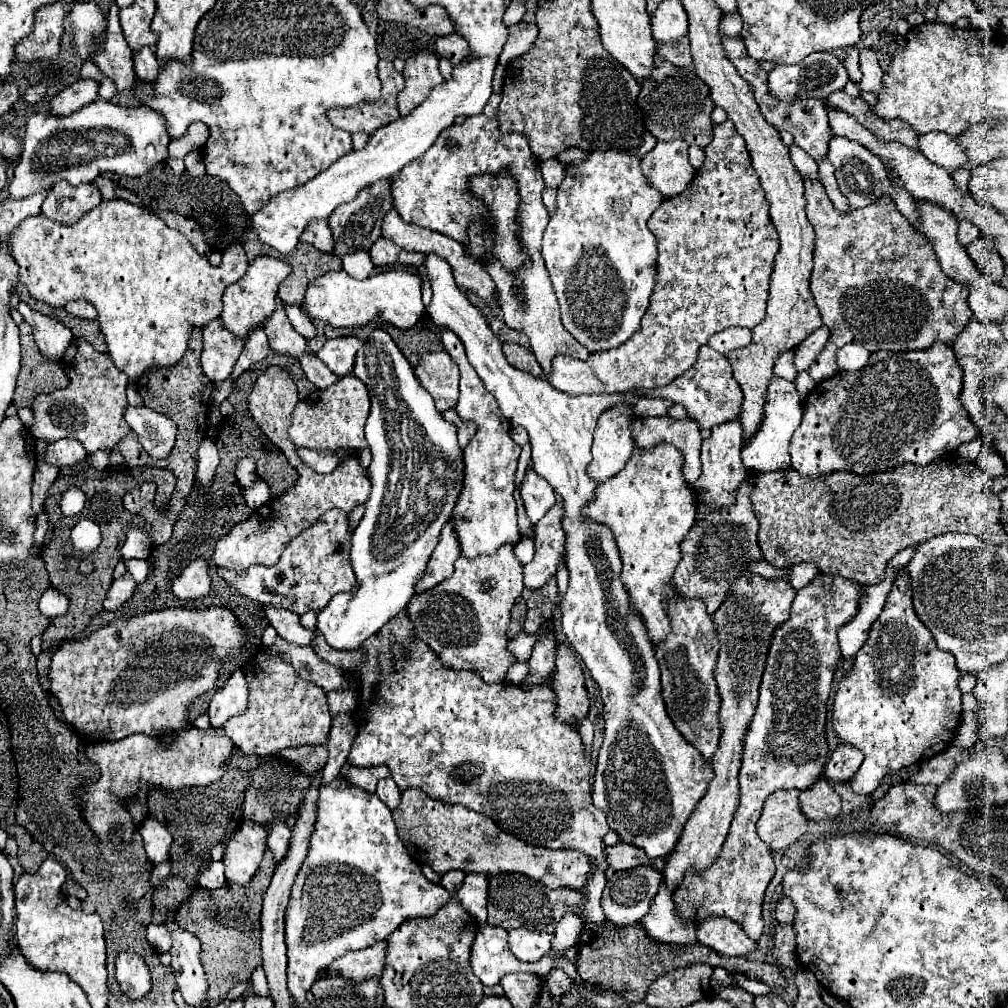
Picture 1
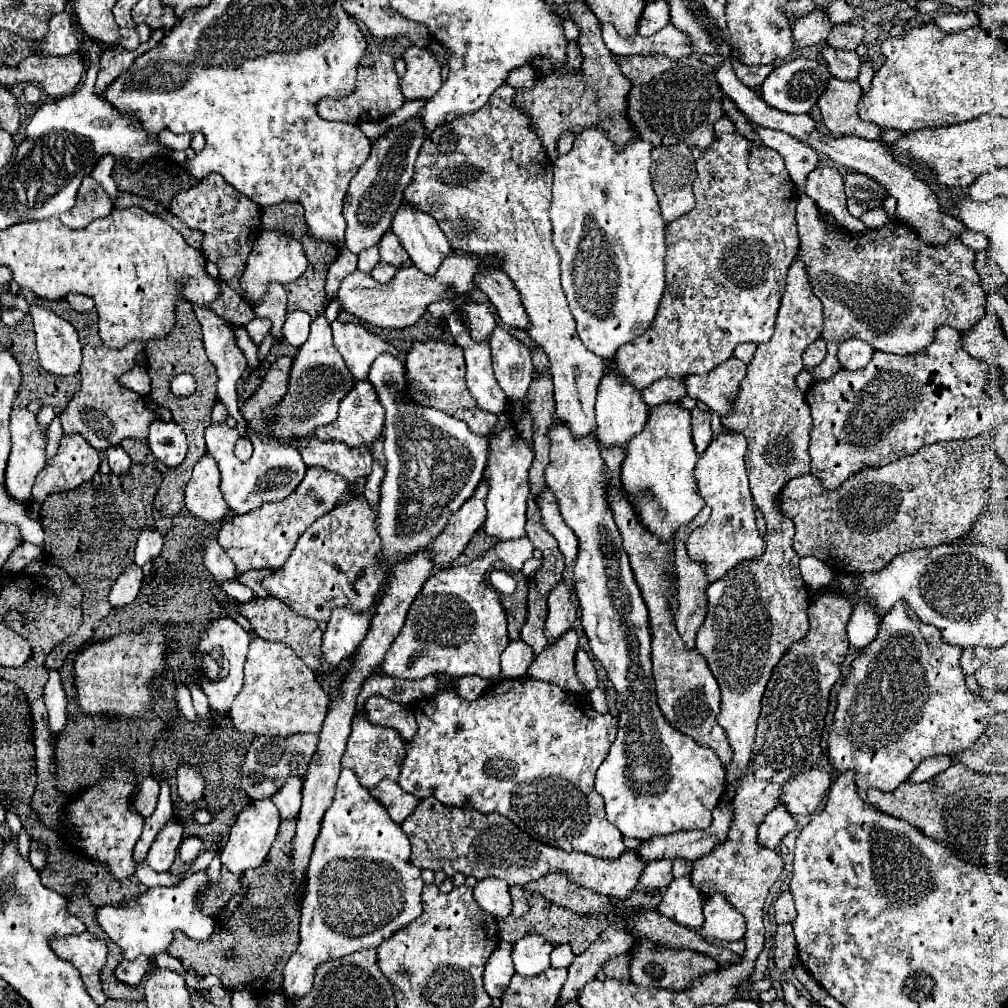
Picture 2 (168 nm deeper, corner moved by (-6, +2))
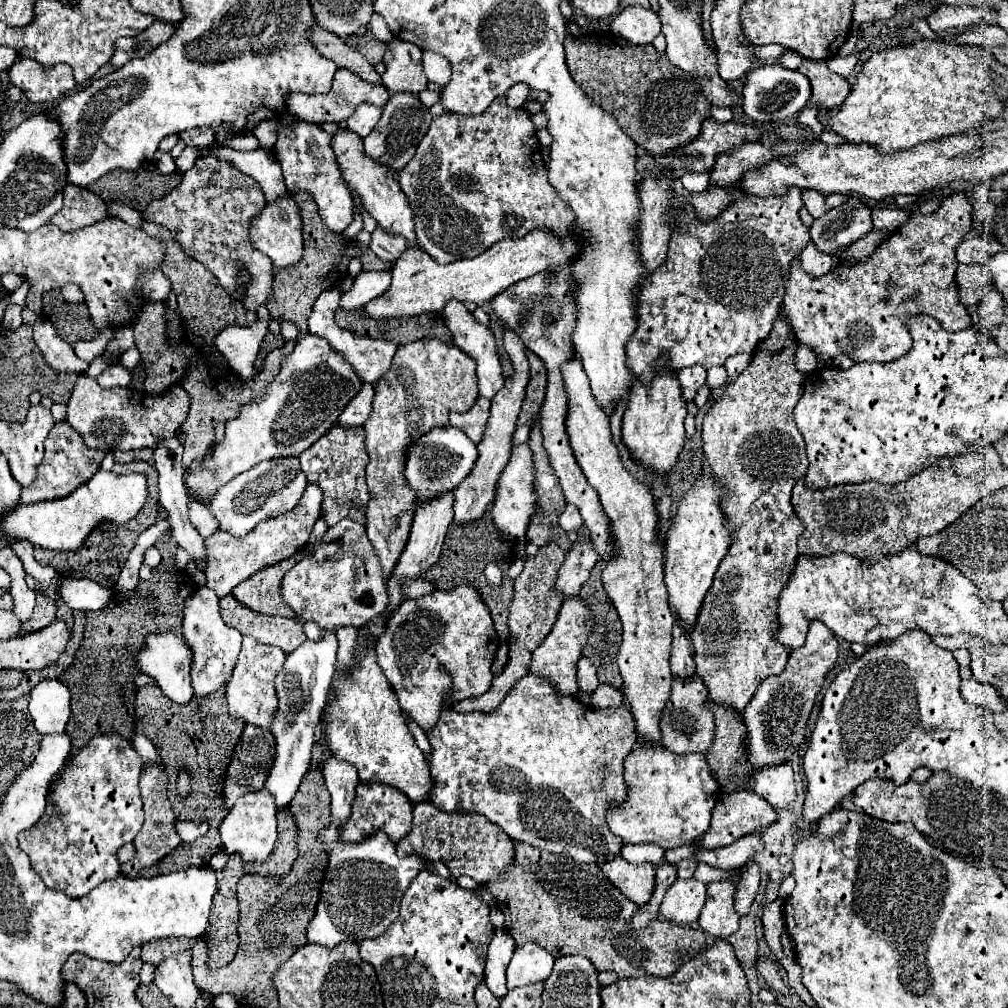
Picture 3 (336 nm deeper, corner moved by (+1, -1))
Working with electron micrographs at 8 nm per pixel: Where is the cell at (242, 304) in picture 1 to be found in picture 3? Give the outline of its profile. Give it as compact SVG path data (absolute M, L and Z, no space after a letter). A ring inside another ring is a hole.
M291 195L279 197L275 203L265 205L265 209L251 219L251 229L249 229L249 239L251 245L269 255L271 263L275 269L283 269L289 265L295 265L301 259L303 253L303 237L301 237L301 217L299 209L293 203Z

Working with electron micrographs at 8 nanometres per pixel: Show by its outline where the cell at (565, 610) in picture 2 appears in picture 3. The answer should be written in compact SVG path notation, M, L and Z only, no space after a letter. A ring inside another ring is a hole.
M589 539L575 543L571 547L571 551L567 553L561 569L559 569L555 589L565 599L579 595L581 585L589 579L589 573L597 561L599 561L599 555L597 555L597 551Z

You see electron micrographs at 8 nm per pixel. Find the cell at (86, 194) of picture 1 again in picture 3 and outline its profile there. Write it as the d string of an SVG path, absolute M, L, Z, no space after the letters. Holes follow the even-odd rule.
M67 185L63 193L63 209L51 219L51 223L57 225L61 231L77 231L85 225L93 225L107 217L105 201L89 189Z

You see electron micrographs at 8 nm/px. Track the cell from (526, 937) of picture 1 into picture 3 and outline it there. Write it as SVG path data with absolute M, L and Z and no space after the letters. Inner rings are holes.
M525 943L517 947L507 967L507 987L513 989L547 979L551 975L553 961L553 955L537 943Z

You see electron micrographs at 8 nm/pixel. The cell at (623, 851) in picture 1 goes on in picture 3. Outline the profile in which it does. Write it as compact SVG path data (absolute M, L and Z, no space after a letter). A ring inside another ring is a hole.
M739 791L733 795L725 795L715 803L709 831L705 835L701 835L701 839L695 839L695 845L697 845L697 849L717 849L723 845L731 845L733 841L737 841L743 835L763 831L775 819L777 819L775 809L753 791Z

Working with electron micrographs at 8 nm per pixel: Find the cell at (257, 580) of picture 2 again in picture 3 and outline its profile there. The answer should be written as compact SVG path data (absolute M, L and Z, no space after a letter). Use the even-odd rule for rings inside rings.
M299 551L297 555L279 561L277 565L265 567L261 571L257 571L255 575L251 575L249 579L245 579L243 583L239 583L233 589L233 597L243 603L245 607L265 613L265 615L283 615L283 617L295 617L295 613L285 605L285 601L281 599L279 593L279 581L281 577L305 555L307 551Z

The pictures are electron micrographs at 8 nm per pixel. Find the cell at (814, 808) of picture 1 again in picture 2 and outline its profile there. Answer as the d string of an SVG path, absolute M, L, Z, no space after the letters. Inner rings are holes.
M818 768L792 774L790 780L782 784L780 804L786 806L786 810L792 816L806 816L818 808L830 784L832 784L830 774Z

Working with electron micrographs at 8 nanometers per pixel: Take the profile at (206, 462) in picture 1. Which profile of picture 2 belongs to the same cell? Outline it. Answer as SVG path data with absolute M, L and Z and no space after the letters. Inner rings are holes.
M208 454L200 458L194 466L192 478L184 488L184 504L186 510L204 522L220 522L228 510L222 492L220 492L220 476L216 462L210 460Z

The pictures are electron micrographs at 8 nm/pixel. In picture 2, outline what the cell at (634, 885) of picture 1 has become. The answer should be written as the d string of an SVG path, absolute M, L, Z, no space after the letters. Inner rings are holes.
M654 860L642 872L638 890L662 892L672 882L672 860Z

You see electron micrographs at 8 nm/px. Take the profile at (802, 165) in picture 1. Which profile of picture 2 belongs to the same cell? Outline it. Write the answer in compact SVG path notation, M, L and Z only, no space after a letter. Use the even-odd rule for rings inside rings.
M826 166L826 168L812 170L808 174L806 194L820 206L820 210L832 214L850 232L866 232L868 230L860 220L856 220L848 214L844 182L836 168Z

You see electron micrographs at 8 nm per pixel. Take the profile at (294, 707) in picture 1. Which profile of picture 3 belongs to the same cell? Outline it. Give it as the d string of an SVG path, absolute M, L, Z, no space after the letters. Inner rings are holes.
M249 635L243 637L243 649L239 653L237 665L233 669L233 677L229 679L227 693L225 693L229 715L233 715L233 719L243 719L249 725L255 725L261 729L271 729L273 715L277 713L277 707L279 707L273 679L283 661L285 661L285 653L279 647L257 643Z

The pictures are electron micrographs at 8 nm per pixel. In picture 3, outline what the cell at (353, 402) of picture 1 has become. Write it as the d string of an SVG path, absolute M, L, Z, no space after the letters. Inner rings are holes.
M363 383L357 395L347 403L345 411L339 415L339 425L341 427L363 427L365 421L369 419L371 413L371 403L375 397L375 389L369 383Z

